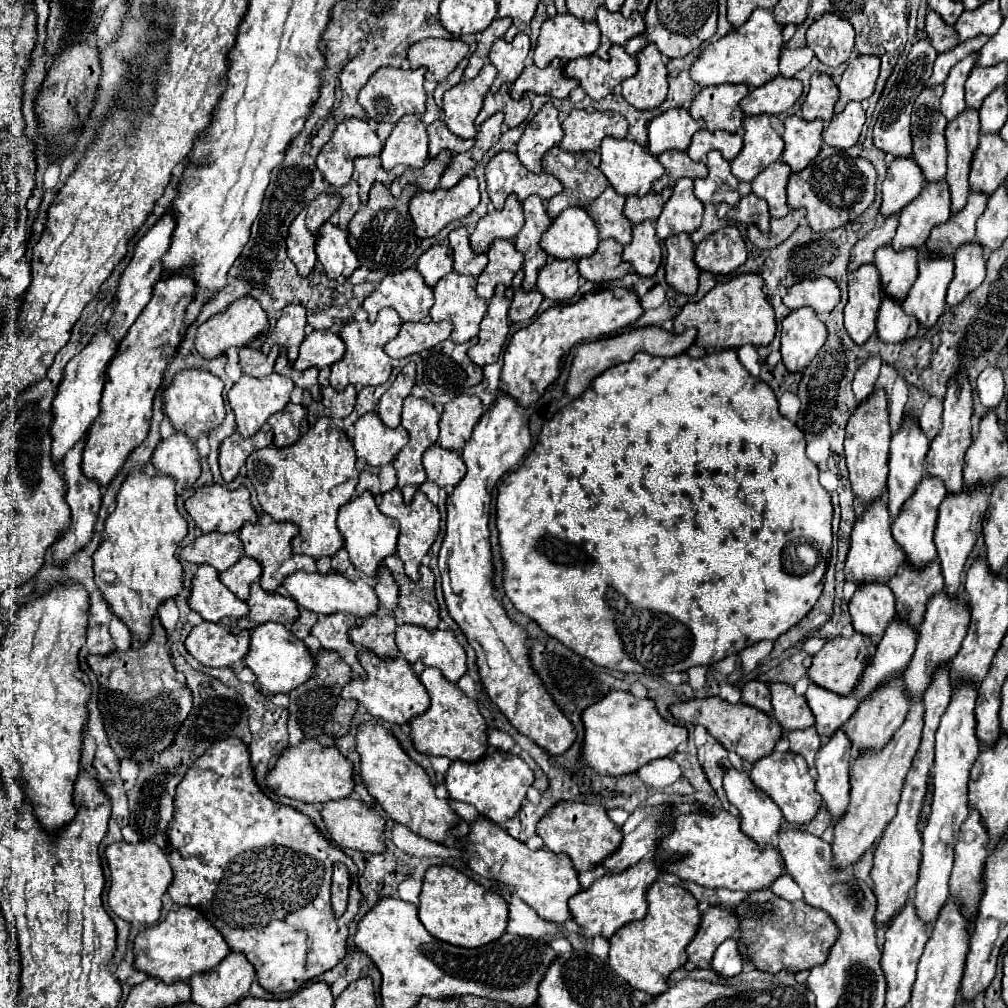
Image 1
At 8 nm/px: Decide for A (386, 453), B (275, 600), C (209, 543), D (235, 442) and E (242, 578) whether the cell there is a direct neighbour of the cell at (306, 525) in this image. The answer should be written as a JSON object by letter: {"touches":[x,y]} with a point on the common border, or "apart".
{"A":{"touches":[353,447]},"B":"apart","C":"apart","D":{"touches":[256,449]},"E":"apart"}

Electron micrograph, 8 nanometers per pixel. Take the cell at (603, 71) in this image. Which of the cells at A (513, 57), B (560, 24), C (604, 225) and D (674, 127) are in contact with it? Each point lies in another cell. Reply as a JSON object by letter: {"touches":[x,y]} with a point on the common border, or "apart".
{"A":"apart","B":{"touches":[579,57]},"C":"apart","D":"apart"}

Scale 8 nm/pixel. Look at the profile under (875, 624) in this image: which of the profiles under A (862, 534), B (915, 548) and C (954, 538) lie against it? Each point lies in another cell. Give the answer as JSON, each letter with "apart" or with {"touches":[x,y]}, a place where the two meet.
{"A":{"touches":[871,583]},"B":"apart","C":"apart"}

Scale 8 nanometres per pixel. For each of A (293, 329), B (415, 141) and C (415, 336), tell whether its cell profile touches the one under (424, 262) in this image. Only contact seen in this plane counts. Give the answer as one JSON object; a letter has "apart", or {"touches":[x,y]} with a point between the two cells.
{"A":"apart","B":"apart","C":"apart"}

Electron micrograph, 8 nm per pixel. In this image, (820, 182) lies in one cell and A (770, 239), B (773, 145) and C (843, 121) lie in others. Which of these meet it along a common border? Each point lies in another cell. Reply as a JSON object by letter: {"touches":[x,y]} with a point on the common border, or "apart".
{"A":{"touches":[800,208]},"B":"apart","C":{"touches":[836,147]}}

